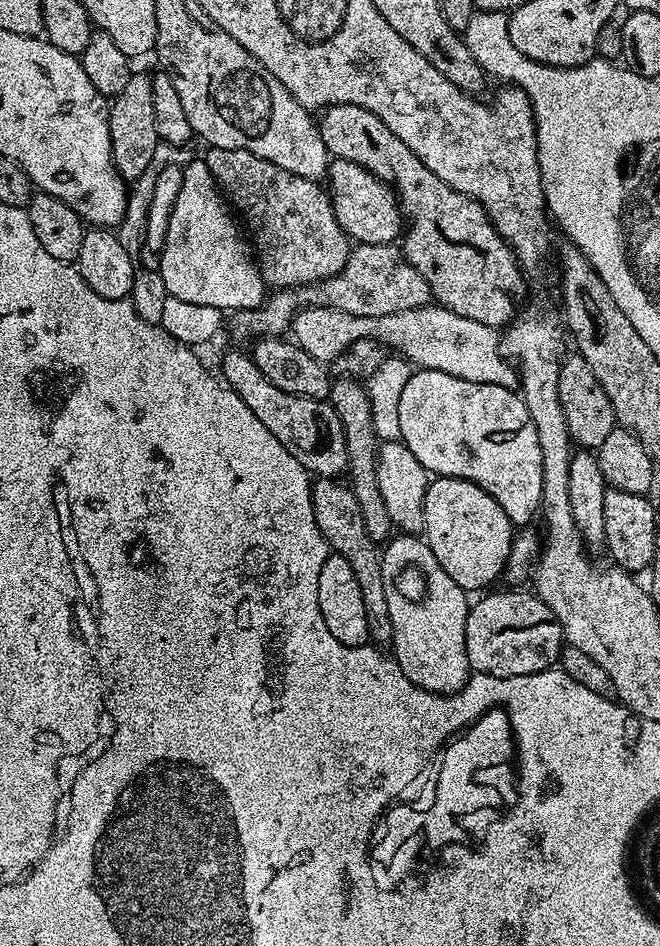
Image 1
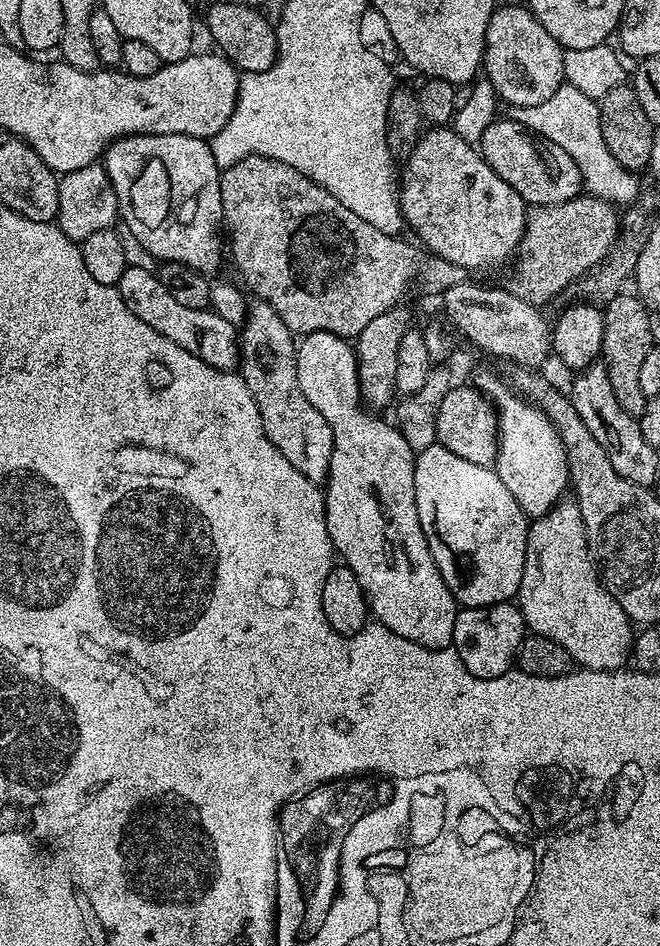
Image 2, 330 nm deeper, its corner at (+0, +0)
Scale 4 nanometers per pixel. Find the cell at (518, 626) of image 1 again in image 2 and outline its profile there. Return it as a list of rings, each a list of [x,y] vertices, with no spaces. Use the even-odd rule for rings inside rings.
[[[505,602],[502,604],[488,604],[484,608],[461,607],[454,618],[454,634],[452,635],[451,647],[462,658],[462,666],[470,670],[483,680],[489,680],[495,676],[502,676],[517,663],[517,656],[520,654],[520,645],[526,637],[526,625],[524,615],[520,613],[515,603]]]

